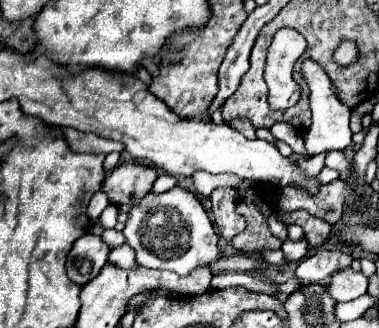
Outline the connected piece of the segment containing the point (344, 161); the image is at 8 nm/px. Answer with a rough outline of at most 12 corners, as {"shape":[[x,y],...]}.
{"shape":[[328,152],[326,166],[338,170],[342,182],[350,182],[352,164],[344,152]]}

